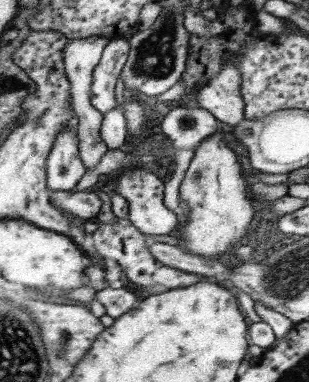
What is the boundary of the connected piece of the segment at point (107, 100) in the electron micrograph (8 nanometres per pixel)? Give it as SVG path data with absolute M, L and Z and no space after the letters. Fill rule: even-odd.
M123 37L110 39L101 62L93 70L91 103L104 114L115 111L115 107L119 107L115 85L117 85L117 79L122 75L131 49L130 40Z

